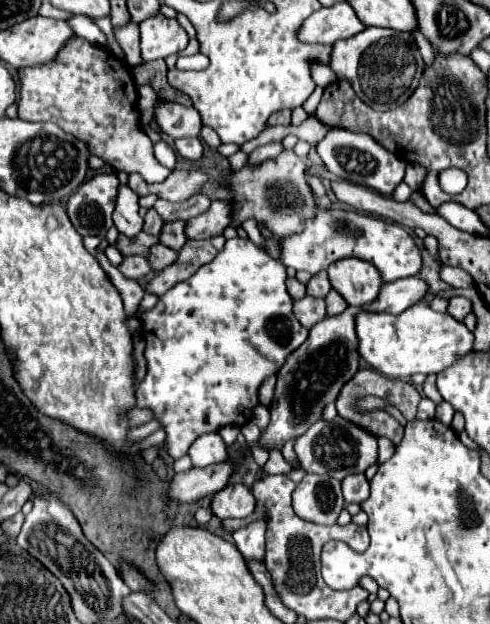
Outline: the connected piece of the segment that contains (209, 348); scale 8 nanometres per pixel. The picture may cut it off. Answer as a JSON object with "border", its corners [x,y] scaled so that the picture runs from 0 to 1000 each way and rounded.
{"border":[[[465,383],[457,402],[449,402],[437,418],[412,425],[384,450],[355,457],[306,498],[286,498],[294,466],[278,450],[261,450],[220,418],[208,399],[196,399],[196,415],[233,460],[245,466],[253,479],[253,498],[269,505],[278,502],[290,518],[302,595],[278,623],[278,652],[298,652],[314,662],[314,671],[339,694],[335,716],[355,737],[382,728],[384,716],[400,700],[416,694],[445,694],[445,688],[461,681],[494,684],[502,675],[510,675],[514,655],[527,649],[527,623],[535,611],[551,601],[563,601],[584,572],[629,540],[629,527],[620,527],[596,502],[596,479],[580,454],[580,425],[547,412],[543,402],[522,396],[510,383]]]}

